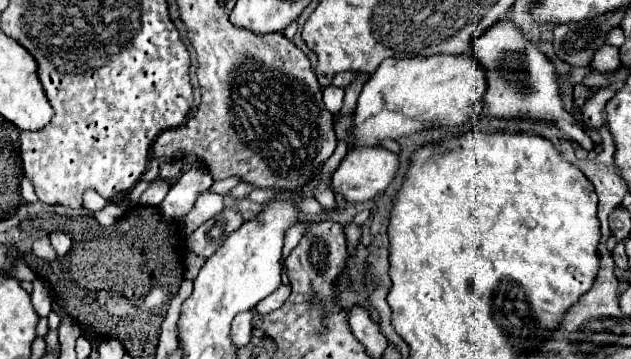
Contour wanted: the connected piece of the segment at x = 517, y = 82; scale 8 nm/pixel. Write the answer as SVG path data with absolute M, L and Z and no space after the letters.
M502 20L482 32L476 40L478 62L484 68L486 76L486 94L484 94L484 110L494 118L532 118L540 122L554 124L564 136L570 136L582 148L592 150L594 142L586 136L580 124L574 120L574 114L562 106L562 94L558 84L558 74L554 62L538 50L536 42L530 42L522 30L512 20Z

